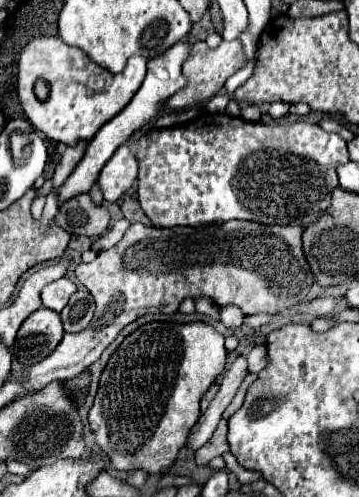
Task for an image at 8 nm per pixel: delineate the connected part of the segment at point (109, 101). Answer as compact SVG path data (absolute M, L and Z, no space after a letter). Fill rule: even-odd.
M35 36L19 54L17 92L33 128L47 134L51 140L71 146L79 140L91 140L103 124L115 118L131 102L145 74L147 60L143 56L131 56L121 74L111 74L83 50L65 44L59 36ZM39 78L49 86L49 98L45 102L39 102L33 94L33 84Z

